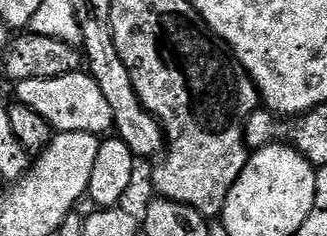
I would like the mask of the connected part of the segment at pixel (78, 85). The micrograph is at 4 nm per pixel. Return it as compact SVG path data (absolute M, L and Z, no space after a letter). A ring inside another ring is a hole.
M89 72L56 76L52 80L24 80L17 83L16 90L17 101L44 116L55 132L88 132L106 136L114 130L112 108L104 92L100 92L100 84L96 84Z

